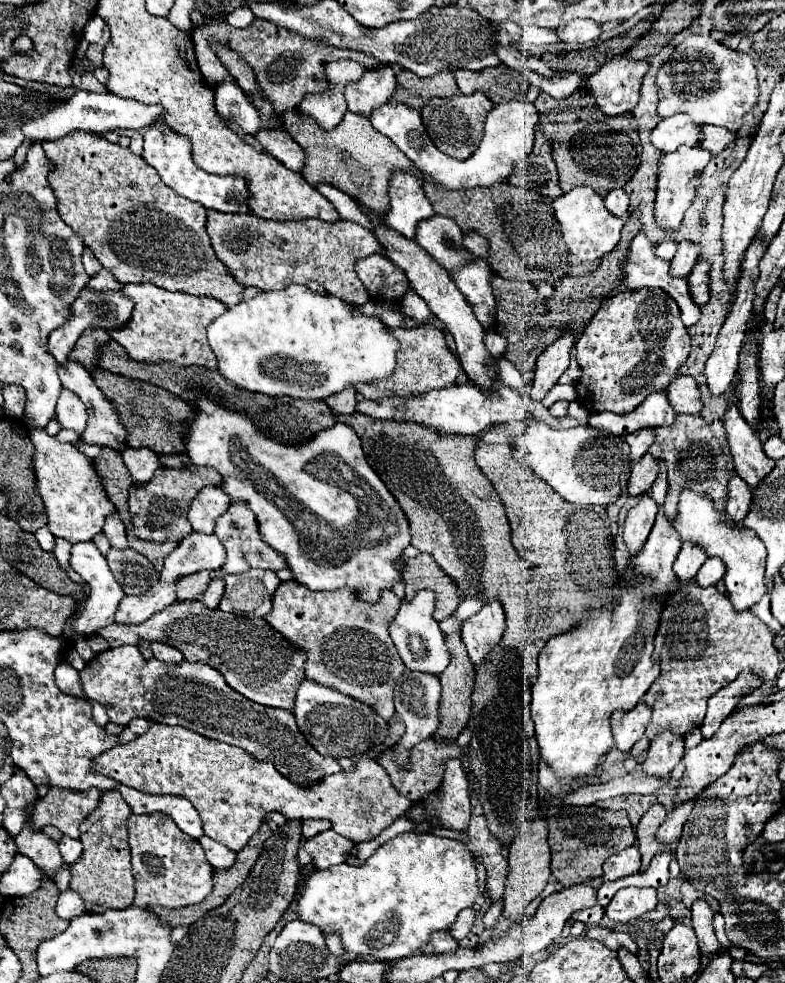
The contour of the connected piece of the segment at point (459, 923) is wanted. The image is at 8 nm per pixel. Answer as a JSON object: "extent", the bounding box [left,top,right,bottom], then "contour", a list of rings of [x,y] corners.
{"extent":[449,909,475,941],"contour":[[[463,909],[463,911],[459,913],[459,917],[457,917],[457,921],[451,925],[449,933],[451,933],[457,941],[461,941],[461,939],[471,931],[473,921],[475,921],[475,911],[473,911],[473,909]]]}

